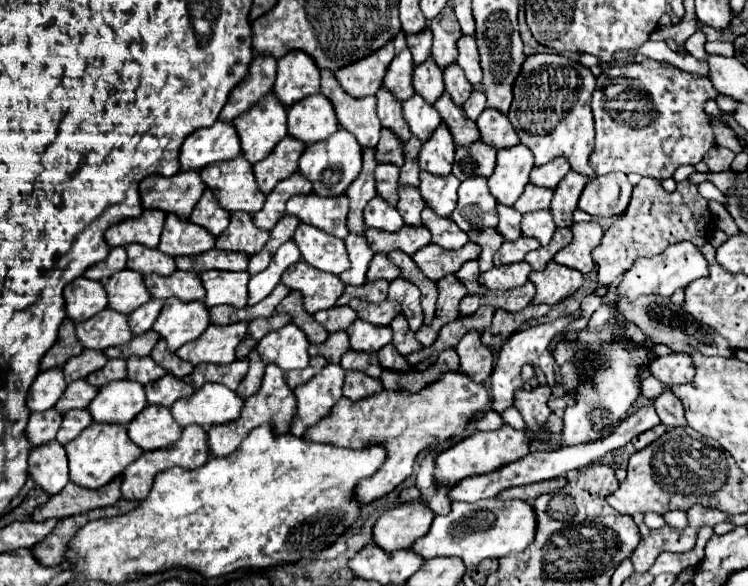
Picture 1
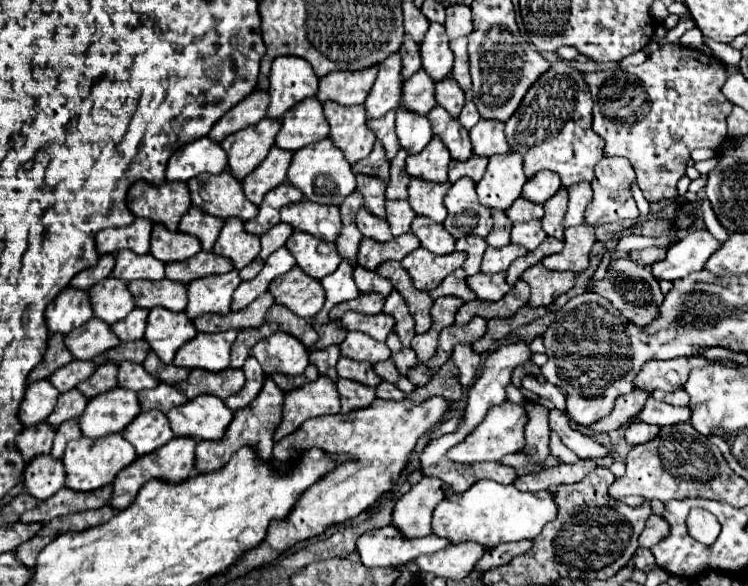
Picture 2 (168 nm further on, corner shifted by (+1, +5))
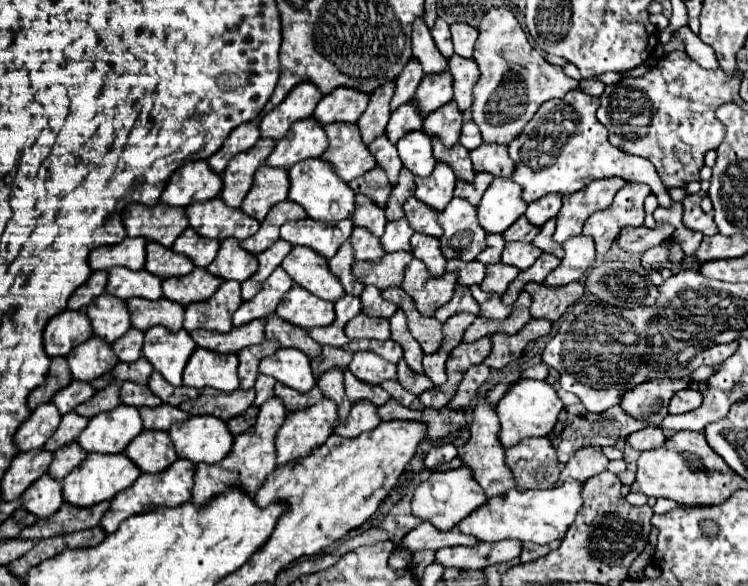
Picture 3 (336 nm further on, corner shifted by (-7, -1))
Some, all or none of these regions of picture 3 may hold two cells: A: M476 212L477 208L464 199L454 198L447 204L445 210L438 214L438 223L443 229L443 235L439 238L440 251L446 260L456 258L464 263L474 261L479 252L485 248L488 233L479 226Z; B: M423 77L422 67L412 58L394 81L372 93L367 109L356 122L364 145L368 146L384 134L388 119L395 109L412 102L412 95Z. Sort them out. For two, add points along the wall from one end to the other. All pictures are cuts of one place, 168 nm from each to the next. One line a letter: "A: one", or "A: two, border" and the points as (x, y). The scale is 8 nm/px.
A: one
B: two, border (394, 81), (393, 93), (389, 102), (391, 112)

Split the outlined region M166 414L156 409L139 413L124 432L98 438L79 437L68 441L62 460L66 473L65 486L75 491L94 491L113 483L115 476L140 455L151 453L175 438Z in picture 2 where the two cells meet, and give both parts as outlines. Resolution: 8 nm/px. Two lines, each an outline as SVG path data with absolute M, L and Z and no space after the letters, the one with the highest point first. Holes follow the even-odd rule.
M156 409L139 413L122 434L133 445L137 456L163 447L176 436L166 414Z
M122 432L98 438L82 436L79 439L68 441L62 456L66 473L65 486L75 491L87 492L110 485L117 473L133 463L137 457L135 448L123 438Z

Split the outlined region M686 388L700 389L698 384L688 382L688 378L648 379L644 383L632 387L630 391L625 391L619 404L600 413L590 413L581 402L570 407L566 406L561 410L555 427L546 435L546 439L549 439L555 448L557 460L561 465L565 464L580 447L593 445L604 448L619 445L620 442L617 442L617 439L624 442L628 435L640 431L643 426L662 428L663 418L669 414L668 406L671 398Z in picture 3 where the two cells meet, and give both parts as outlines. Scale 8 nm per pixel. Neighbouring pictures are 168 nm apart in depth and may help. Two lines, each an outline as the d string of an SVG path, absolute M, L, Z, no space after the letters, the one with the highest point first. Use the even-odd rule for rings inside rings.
M688 378L648 379L632 387L630 391L625 391L619 406L628 418L637 420L641 425L662 428L663 418L669 414L668 406L671 398L686 388L700 389L698 384L688 382Z
M580 402L570 407L566 406L561 410L555 427L546 435L546 439L549 439L551 445L555 448L557 460L562 465L580 447L591 445L600 448L616 446L620 443L617 442L617 439L621 439L621 442L624 442L628 435L631 435L635 431L640 431L642 428L643 425L637 420L628 418L627 414L624 414L619 404L614 405L614 407L609 407L606 411L600 413L590 413Z

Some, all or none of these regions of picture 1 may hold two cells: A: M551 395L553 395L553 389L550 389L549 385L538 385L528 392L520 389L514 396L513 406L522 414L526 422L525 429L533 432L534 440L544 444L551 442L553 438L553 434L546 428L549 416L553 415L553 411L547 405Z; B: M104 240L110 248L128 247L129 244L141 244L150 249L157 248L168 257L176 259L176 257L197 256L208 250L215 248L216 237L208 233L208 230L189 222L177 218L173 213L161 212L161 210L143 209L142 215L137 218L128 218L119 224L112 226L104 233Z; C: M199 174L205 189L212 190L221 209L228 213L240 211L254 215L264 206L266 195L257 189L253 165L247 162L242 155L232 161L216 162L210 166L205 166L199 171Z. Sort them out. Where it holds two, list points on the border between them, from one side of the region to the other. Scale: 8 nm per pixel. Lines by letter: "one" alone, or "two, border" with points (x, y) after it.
A: one
B: two, border (167, 215), (160, 231), (157, 247)
C: one

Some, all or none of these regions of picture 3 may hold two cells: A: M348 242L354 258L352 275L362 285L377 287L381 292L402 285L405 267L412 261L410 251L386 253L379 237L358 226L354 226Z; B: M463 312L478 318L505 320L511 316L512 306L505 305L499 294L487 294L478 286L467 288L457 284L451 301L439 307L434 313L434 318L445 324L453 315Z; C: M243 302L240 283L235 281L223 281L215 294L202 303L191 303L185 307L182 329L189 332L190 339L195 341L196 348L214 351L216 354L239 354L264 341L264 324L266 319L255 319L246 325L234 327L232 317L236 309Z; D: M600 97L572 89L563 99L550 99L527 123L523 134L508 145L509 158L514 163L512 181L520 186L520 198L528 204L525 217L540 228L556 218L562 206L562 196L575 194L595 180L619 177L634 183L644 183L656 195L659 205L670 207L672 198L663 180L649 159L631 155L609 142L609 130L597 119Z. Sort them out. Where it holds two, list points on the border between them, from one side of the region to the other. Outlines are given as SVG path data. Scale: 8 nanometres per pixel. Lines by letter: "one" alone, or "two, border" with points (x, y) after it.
A: two, border (385, 252), (378, 261), (354, 262)
B: two, border (468, 287), (470, 295), (479, 305), (477, 316)
C: two, border (233, 325), (225, 333), (202, 328), (189, 332)
D: two, border (561, 196), (558, 193), (545, 194), (528, 204)

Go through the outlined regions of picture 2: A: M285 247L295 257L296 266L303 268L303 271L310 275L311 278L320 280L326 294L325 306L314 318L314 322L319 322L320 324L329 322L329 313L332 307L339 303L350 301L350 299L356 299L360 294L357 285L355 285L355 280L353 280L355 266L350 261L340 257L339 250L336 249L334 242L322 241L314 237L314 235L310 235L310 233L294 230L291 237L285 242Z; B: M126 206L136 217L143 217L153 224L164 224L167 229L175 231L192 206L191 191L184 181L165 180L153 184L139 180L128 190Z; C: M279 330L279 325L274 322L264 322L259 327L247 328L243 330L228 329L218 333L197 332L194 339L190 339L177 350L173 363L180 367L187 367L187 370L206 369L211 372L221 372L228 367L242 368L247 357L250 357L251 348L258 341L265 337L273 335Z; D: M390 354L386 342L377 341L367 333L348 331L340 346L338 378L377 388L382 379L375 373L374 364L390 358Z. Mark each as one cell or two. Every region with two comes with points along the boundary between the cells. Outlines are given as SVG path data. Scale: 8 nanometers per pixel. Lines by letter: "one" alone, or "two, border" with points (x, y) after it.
A: two, border (344, 260), (329, 274), (319, 279)
B: one
C: two, border (238, 330), (230, 347), (230, 365)
D: two, border (340, 356), (347, 356), (357, 360), (368, 360), (373, 364)

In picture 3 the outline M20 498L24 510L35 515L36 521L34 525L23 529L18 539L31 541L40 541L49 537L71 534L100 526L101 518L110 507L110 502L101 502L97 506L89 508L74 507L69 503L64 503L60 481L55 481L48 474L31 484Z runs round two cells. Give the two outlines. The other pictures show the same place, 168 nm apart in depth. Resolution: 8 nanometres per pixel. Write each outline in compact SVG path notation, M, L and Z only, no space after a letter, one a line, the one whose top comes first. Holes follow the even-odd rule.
M48 474L31 484L20 498L24 510L39 519L54 515L64 503L60 481L55 481Z
M101 502L89 508L74 507L62 503L61 508L47 519L36 518L35 524L26 527L18 539L40 541L49 537L65 535L100 526L101 518L110 507L110 502Z

